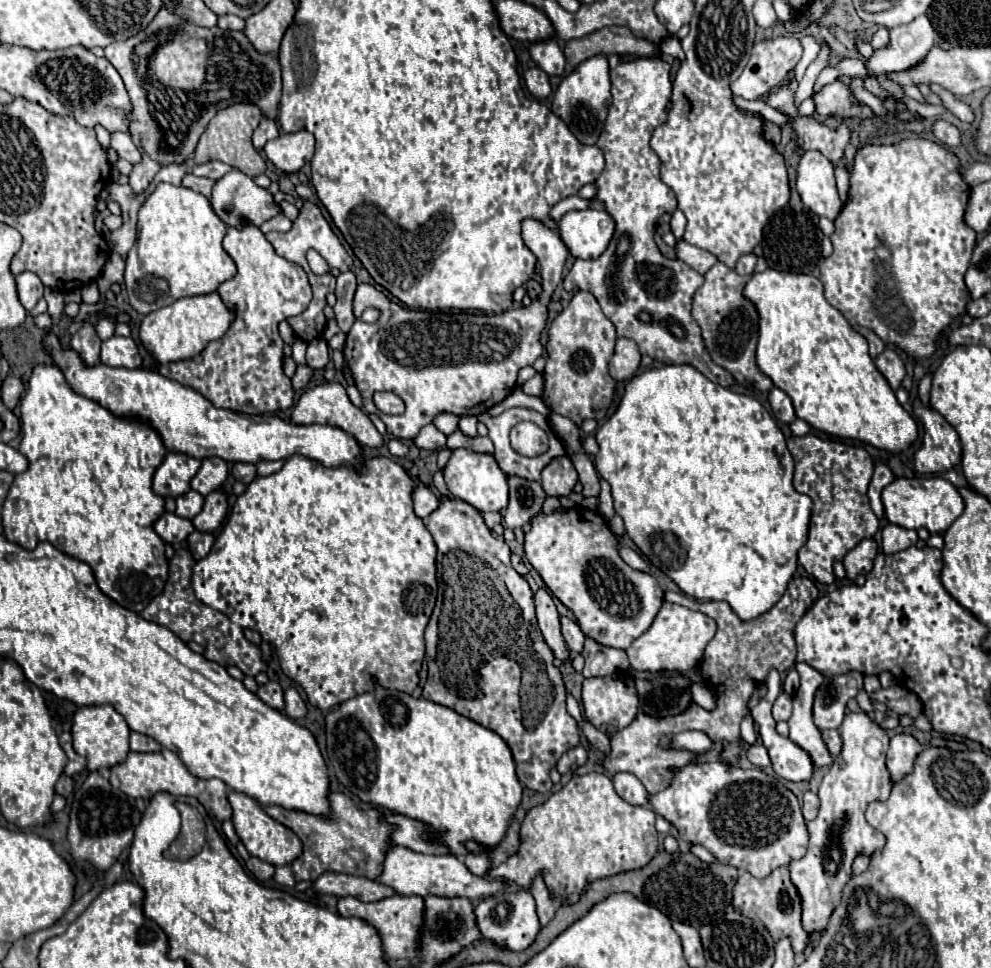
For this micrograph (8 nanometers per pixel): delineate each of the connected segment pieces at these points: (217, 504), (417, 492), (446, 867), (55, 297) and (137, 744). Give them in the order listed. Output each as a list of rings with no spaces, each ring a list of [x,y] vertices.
[[[216,490],[216,492],[210,492],[204,500],[204,508],[202,512],[192,520],[194,528],[200,530],[200,532],[214,532],[220,528],[220,524],[224,522],[226,518],[226,512],[228,512],[228,500],[226,500],[226,494]]]
[[[418,484],[416,488],[414,488],[414,496],[412,496],[412,500],[414,500],[414,512],[416,512],[416,516],[420,516],[420,518],[426,518],[432,510],[436,510],[436,506],[438,506],[438,496],[434,494],[434,492],[430,492],[426,486],[422,486],[422,484]]]
[[[392,846],[386,852],[386,858],[382,862],[382,872],[376,878],[376,882],[392,886],[402,896],[412,896],[412,894],[430,896],[430,894],[436,894],[436,896],[464,896],[468,900],[500,892],[506,886],[504,882],[470,874],[468,868],[464,866],[462,858],[456,858],[452,854],[450,856],[430,856],[430,854],[414,852],[406,846]]]
[[[45,287],[43,297],[47,302],[47,312],[52,317],[53,325],[57,325],[64,312],[64,295],[58,290]]]
[[[138,732],[130,734],[130,750],[132,752],[158,752],[160,748],[162,746],[150,736],[144,736],[144,734],[138,734]]]

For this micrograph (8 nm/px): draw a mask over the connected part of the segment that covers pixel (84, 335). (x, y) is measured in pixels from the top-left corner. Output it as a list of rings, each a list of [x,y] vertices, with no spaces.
[[[84,324],[70,340],[70,346],[84,358],[86,364],[98,364],[100,358],[100,338],[96,334],[94,324]]]

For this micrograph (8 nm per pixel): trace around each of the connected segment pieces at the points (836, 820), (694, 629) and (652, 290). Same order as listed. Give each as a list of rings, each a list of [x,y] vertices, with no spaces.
[[[864,712],[848,714],[842,722],[840,734],[844,740],[842,752],[834,758],[834,764],[830,766],[828,774],[820,784],[820,812],[812,822],[808,822],[808,852],[802,860],[794,860],[788,866],[790,878],[794,880],[798,896],[802,900],[802,926],[810,936],[808,950],[818,944],[822,928],[826,928],[830,916],[834,914],[834,908],[842,898],[842,888],[852,876],[854,858],[858,854],[870,856],[870,852],[876,852],[878,848],[882,848],[882,844],[886,844],[886,836],[872,828],[866,822],[864,814],[870,802],[886,800],[890,796],[892,784],[884,764],[890,740],[886,732]]]
[[[664,602],[652,626],[640,638],[636,638],[632,646],[626,650],[630,666],[640,672],[660,672],[660,670],[686,672],[698,664],[714,632],[716,632],[716,624],[706,614],[692,612],[680,604]]]
[[[642,56],[636,60],[620,62],[616,68],[610,70],[610,82],[612,82],[612,104],[610,104],[602,134],[596,142],[596,146],[604,152],[604,158],[606,158],[606,166],[596,180],[596,186],[598,186],[596,198],[604,202],[606,212],[614,218],[616,232],[614,232],[612,244],[608,244],[602,256],[574,262],[572,270],[564,278],[564,288],[566,290],[584,288],[592,292],[602,312],[606,314],[606,318],[612,320],[612,324],[616,326],[618,336],[634,340],[638,344],[640,354],[648,354],[656,362],[662,362],[662,364],[690,364],[698,368],[714,384],[730,388],[734,384],[734,378],[730,376],[730,372],[726,372],[724,368],[712,362],[710,354],[706,352],[698,322],[692,316],[692,296],[702,286],[702,274],[698,274],[692,266],[688,266],[682,260],[668,260],[666,256],[662,256],[662,252],[658,250],[654,242],[658,218],[664,212],[676,210],[676,196],[660,180],[660,160],[650,150],[650,144],[648,144],[652,130],[666,122],[666,106],[672,94],[670,64],[662,60],[660,56]]]

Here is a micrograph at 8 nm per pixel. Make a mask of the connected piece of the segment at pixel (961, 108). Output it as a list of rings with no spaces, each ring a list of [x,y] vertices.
[[[930,86],[940,98],[942,98],[942,102],[944,102],[944,106],[956,116],[956,118],[960,118],[962,122],[974,122],[974,112],[972,112],[972,108],[968,106],[968,104],[964,104],[964,102],[960,102],[960,100],[956,100],[954,98],[954,94],[952,92],[948,92],[948,90],[944,90],[944,88],[940,88],[940,86]]]

